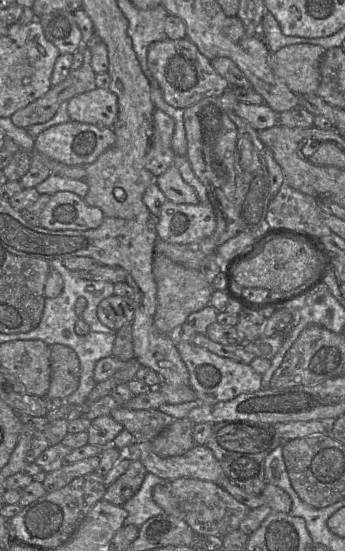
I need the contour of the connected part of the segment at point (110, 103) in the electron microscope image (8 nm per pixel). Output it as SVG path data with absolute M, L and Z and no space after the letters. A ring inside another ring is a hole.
M95 88L68 100L71 121L112 128L118 115L117 96L109 89Z

